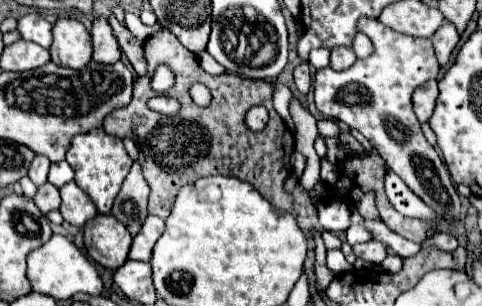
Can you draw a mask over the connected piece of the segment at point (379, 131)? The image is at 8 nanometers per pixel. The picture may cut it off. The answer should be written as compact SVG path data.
M361 18L359 32L367 34L373 42L373 54L357 60L351 68L335 72L331 68L317 70L315 74L315 106L333 120L345 122L349 128L359 130L381 154L385 164L429 206L437 216L445 218L447 228L461 222L461 200L451 182L445 162L437 150L425 140L421 124L411 108L411 94L429 78L437 78L439 62L435 58L431 40L399 34L379 20Z

